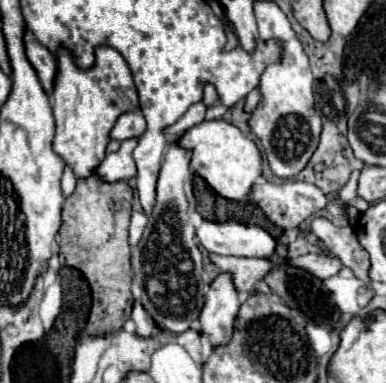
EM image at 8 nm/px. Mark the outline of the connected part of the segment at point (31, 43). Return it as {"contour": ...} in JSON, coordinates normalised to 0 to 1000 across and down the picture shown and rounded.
{"contour":[[[67,78],[67,89],[62,89],[62,115],[67,115],[67,146],[73,146],[78,167],[88,172],[114,235],[124,245],[135,245],[135,209],[145,198],[140,141],[124,136],[109,115],[98,115],[98,104],[88,104],[88,89],[78,78]]]}

